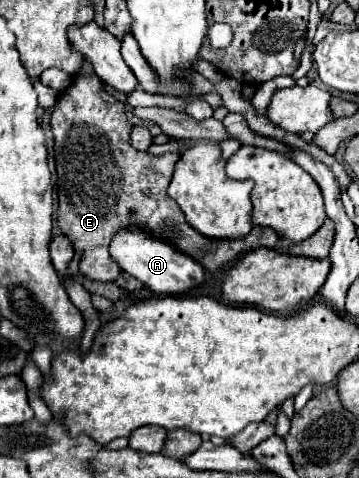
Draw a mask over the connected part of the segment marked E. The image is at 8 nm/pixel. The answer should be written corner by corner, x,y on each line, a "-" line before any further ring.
77,76
59,96
51,116
55,168
59,178
57,226
71,240
73,250
81,254
79,270
83,276
95,282
115,282
121,270
109,254
109,244
119,230
135,226
145,234
175,246
209,272
215,272
261,246
277,246
277,234
263,226
253,226
251,232
239,240
213,240
199,234
185,220
179,204
167,196
167,186
179,154
153,156
149,152
137,152
129,142
131,128
133,124
125,116
125,106
103,90
103,82
97,76

